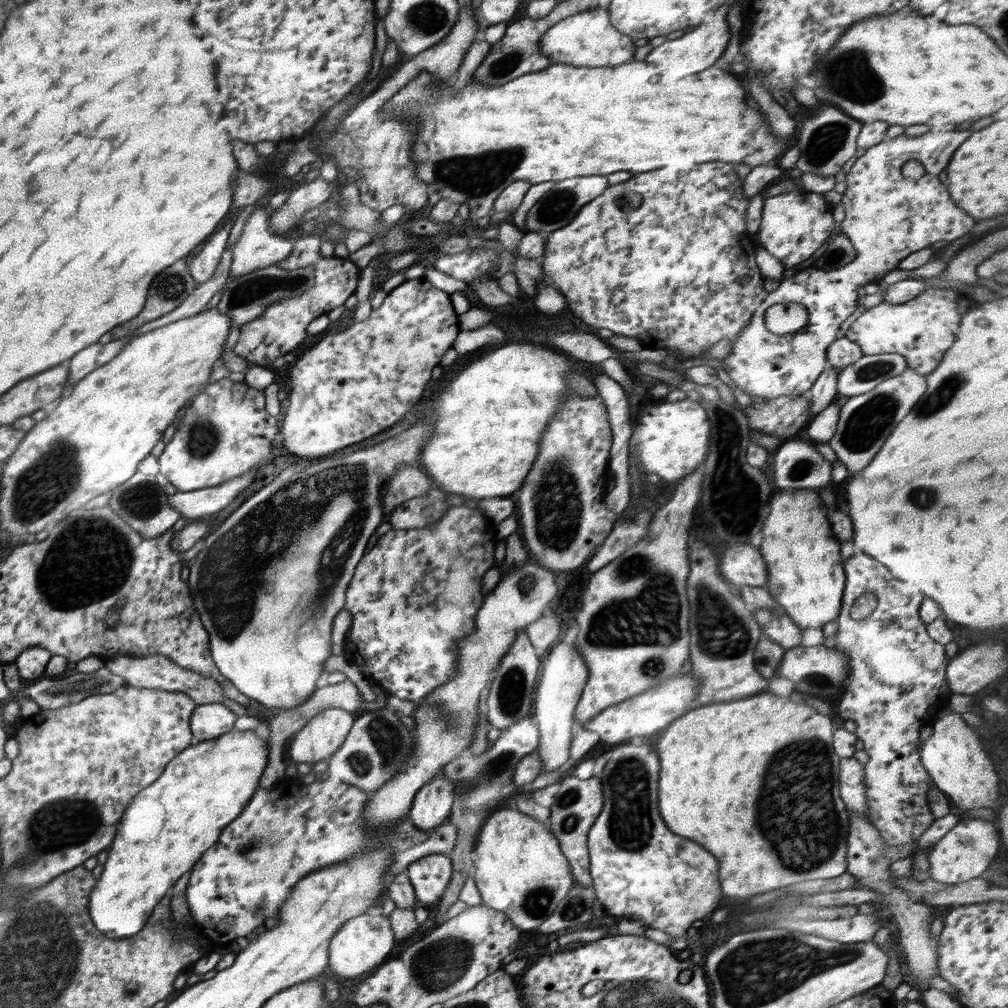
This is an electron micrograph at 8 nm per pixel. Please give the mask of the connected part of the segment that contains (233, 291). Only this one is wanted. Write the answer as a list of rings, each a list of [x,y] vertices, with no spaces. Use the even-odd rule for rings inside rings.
[[[270,265],[252,270],[244,274],[244,276],[234,278],[226,286],[226,290],[223,291],[222,297],[216,307],[222,314],[226,314],[230,318],[230,322],[232,322],[230,323],[230,334],[228,335],[228,339],[226,339],[226,343],[224,343],[224,349],[222,349],[219,362],[224,364],[230,372],[244,372],[246,374],[248,363],[250,362],[236,355],[235,352],[232,353],[237,341],[236,333],[239,328],[246,324],[246,322],[248,324],[250,321],[261,316],[266,308],[273,306],[274,302],[272,302],[272,298],[280,300],[278,303],[283,304],[286,298],[289,299],[308,291],[314,285],[314,272],[316,272],[316,269],[312,266],[297,268],[296,270],[284,270],[276,265]]]

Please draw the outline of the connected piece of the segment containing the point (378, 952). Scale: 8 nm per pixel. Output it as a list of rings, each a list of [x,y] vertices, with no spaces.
[[[379,913],[362,914],[342,924],[342,927],[334,934],[328,945],[328,963],[332,972],[340,974],[342,980],[348,978],[362,979],[368,975],[368,971],[377,969],[386,960],[394,948],[394,935],[391,923]]]

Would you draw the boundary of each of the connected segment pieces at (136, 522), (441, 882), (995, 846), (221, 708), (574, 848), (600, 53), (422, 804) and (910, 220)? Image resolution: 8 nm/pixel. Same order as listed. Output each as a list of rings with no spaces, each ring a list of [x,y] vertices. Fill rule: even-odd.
[[[158,448],[153,450],[154,454],[150,454],[150,458],[146,458],[141,465],[137,466],[138,474],[134,473],[125,485],[119,485],[113,490],[112,502],[110,502],[112,510],[126,524],[130,524],[130,528],[134,528],[143,539],[156,538],[171,529],[183,517],[180,511],[168,503],[169,495],[164,492],[164,486],[160,486],[156,481],[156,474],[159,472],[159,459],[156,456],[160,457],[160,450]]]
[[[430,854],[412,862],[407,870],[416,902],[430,906],[443,895],[450,882],[453,868],[450,857],[444,854]]]
[[[970,820],[959,822],[938,843],[928,849],[927,857],[930,862],[930,879],[946,885],[956,883],[966,884],[970,879],[988,872],[990,862],[994,860],[1000,849],[1000,836],[994,824],[984,820]]]
[[[222,703],[199,705],[190,718],[190,730],[193,734],[191,744],[218,738],[233,730],[238,714],[230,711]]]
[[[568,776],[559,783],[560,788],[554,795],[554,802],[550,808],[550,831],[558,838],[560,850],[568,859],[575,881],[582,886],[592,887],[587,834],[603,807],[602,784],[599,778],[581,780],[576,776]]]
[[[593,9],[574,14],[574,16],[570,16],[569,18],[558,22],[556,25],[552,26],[552,28],[546,30],[544,36],[540,38],[540,51],[542,51],[542,55],[546,55],[546,57],[550,58],[552,64],[564,63],[568,65],[588,67],[606,66],[606,64],[621,65],[633,60],[636,49],[637,47],[634,45],[634,40],[631,36],[616,30],[610,25],[608,12],[603,9]]]
[[[442,773],[434,775],[414,795],[409,817],[414,826],[430,831],[450,819],[454,796],[454,783]]]
[[[964,130],[928,132],[914,138],[904,134],[893,139],[884,138],[857,158],[846,175],[846,190],[841,199],[845,208],[842,233],[852,241],[856,257],[832,271],[814,270],[814,266],[808,266],[780,281],[778,288],[766,295],[723,360],[730,382],[737,384],[738,390],[766,399],[808,392],[826,369],[827,348],[838,338],[840,324],[856,310],[856,294],[866,282],[877,281],[879,274],[890,272],[912,252],[940,240],[952,242],[972,230],[974,218],[952,204],[946,186],[938,179],[954,150],[970,134],[970,130]],[[908,160],[916,160],[924,166],[924,175],[918,180],[902,175],[901,168]],[[788,302],[798,302],[808,309],[806,326],[790,334],[770,332],[765,324],[766,309]]]

